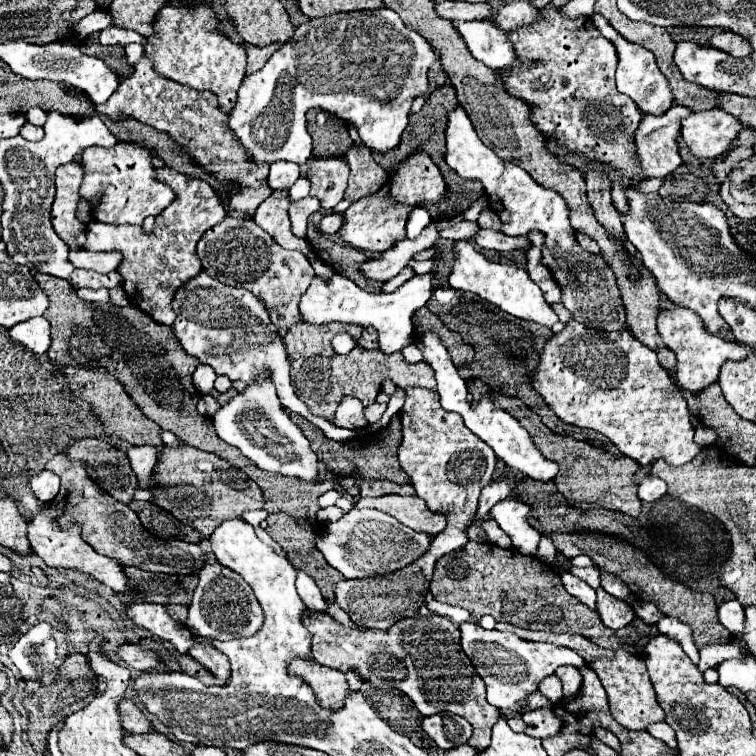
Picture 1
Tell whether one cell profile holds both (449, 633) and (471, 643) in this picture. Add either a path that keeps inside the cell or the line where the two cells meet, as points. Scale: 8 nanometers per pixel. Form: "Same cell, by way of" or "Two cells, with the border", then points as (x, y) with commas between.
Two cells, with the border (459, 626), (462, 649), (470, 658), (474, 669), (482, 678), (482, 681), (486, 684), (486, 689)

